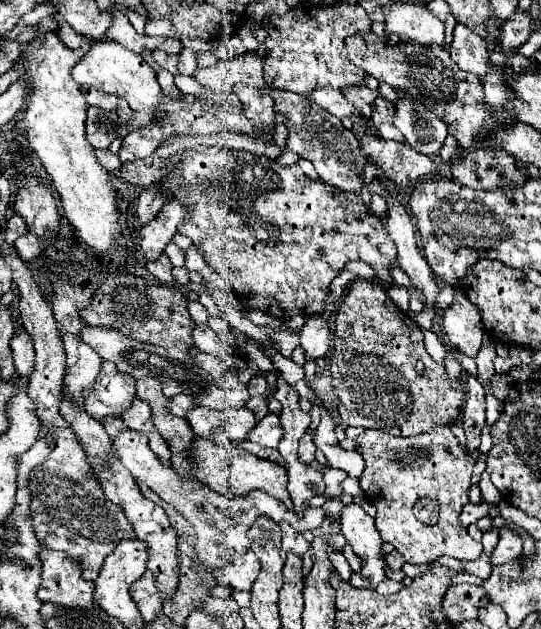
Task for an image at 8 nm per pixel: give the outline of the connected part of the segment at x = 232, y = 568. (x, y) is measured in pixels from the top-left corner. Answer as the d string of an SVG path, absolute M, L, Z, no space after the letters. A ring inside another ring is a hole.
M252 550L246 554L240 554L232 560L230 566L216 570L218 584L232 584L236 590L252 590L252 584L260 572L260 560Z

